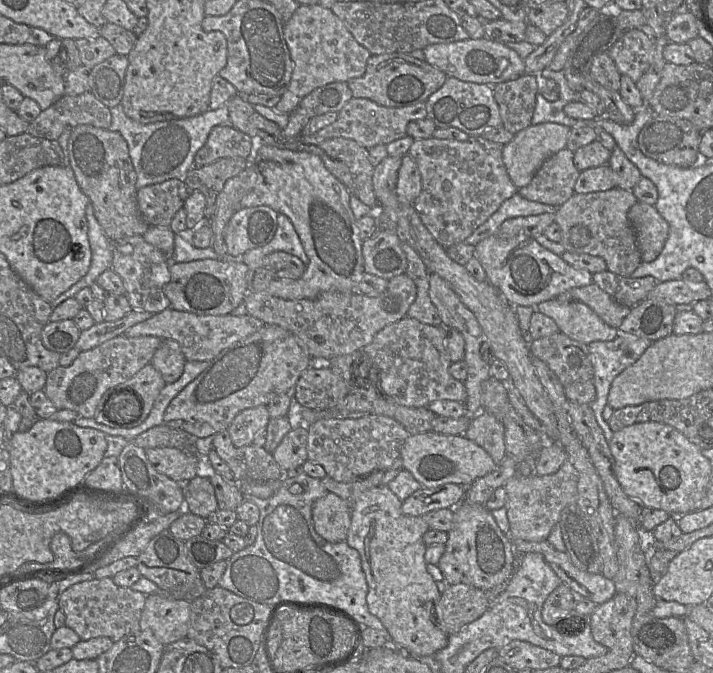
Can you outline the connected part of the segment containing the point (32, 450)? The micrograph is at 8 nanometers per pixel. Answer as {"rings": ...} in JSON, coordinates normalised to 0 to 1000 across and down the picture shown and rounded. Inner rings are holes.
{"rings":[[[50,624],[41,639],[25,640],[8,651],[18,727],[42,744],[66,747],[125,724],[118,712],[147,679],[149,646],[129,636],[109,634],[100,627]]]}

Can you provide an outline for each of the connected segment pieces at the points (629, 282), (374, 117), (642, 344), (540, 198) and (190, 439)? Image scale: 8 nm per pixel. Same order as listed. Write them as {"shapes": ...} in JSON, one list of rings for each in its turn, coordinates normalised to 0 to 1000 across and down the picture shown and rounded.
{"shapes":[[[[851,401],[830,409],[833,422],[865,450],[881,456],[888,456],[906,444],[909,435],[924,421],[916,412],[874,412]]],[[[494,146],[474,166],[470,181],[447,193],[440,201],[445,210],[463,205],[482,205],[495,208],[502,215],[518,221],[527,215],[541,217],[554,208],[571,202],[569,192],[575,181],[597,175],[599,165],[596,153],[562,160],[548,160],[530,156],[516,147]]],[[[867,490],[865,501],[858,507],[837,507],[823,513],[832,544],[830,569],[836,578],[835,593],[826,602],[853,657],[861,642],[846,621],[846,611],[856,574],[872,551],[899,530],[913,510]]],[[[790,221],[766,236],[745,270],[728,279],[725,288],[750,300],[783,308],[805,288],[813,254],[804,241],[804,226]]],[[[226,630],[181,655],[203,669],[210,666],[247,666],[279,678],[275,654],[276,649],[264,642]]]]}

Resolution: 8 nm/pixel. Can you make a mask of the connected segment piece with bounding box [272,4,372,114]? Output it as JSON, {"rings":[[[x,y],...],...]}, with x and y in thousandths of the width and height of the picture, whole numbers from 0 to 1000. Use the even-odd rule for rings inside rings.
{"rings":[[[447,6],[419,7],[398,36],[398,58],[403,65],[411,107],[401,137],[381,162],[407,169],[421,150],[446,129],[467,122],[489,122],[506,114],[522,82],[505,67],[482,34],[464,16]]]}

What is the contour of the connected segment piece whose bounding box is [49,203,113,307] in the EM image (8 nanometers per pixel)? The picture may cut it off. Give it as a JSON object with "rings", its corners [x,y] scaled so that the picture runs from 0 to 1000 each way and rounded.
{"rings":[[[128,302],[122,303],[121,322],[123,328],[123,355],[129,376],[125,401],[95,431],[83,438],[76,447],[69,449],[74,456],[79,456],[95,443],[104,443],[114,429],[126,426],[135,419],[140,407],[156,398],[158,385],[156,360],[136,328]]]}

